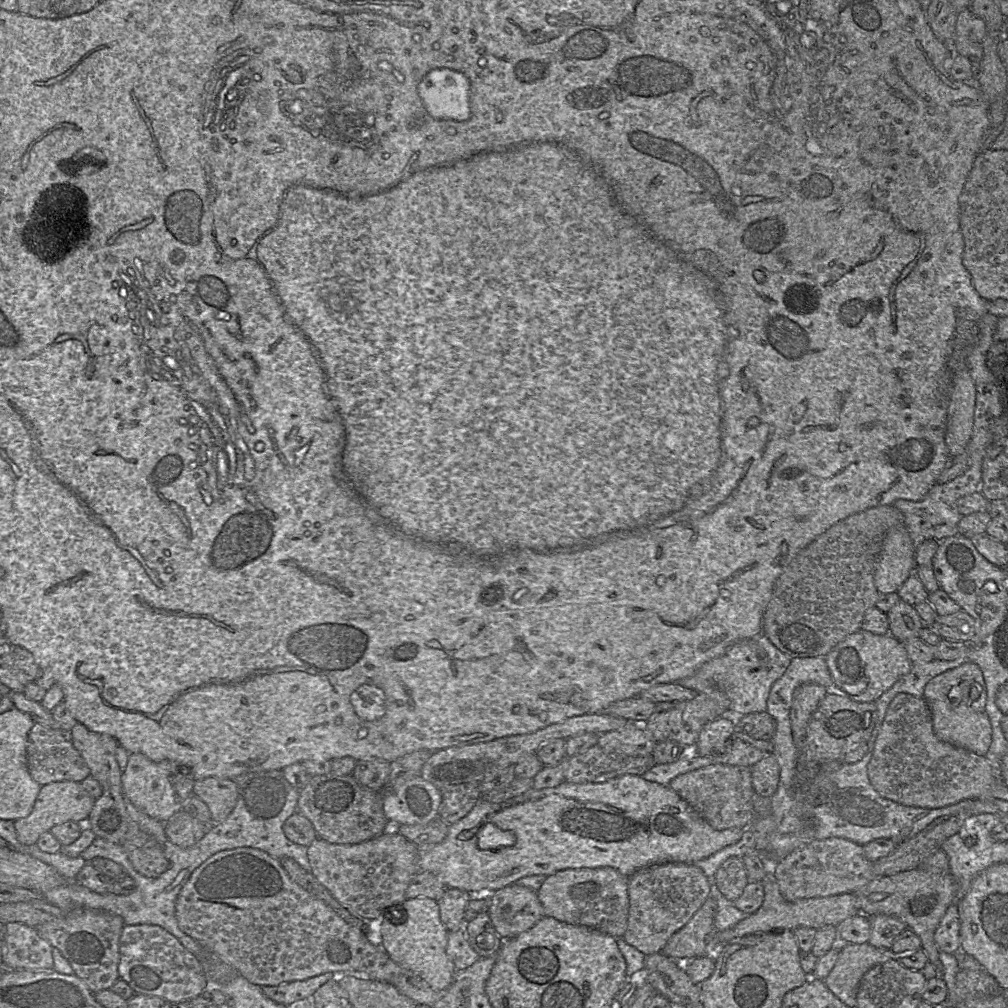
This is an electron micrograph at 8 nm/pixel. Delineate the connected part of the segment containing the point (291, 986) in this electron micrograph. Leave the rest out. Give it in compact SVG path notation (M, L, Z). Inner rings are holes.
M345 971L328 972L306 980L284 982L277 986L262 986L261 989L271 1000L287 1006L312 996L326 982L338 982L346 976L348 975Z

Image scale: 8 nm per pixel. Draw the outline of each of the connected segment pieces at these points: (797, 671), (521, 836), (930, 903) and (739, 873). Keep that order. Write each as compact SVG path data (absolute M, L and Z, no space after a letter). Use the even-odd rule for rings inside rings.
M825 656L791 659L785 673L771 687L767 712L776 721L776 732L771 741L773 754L780 766L780 780L777 791L769 797L770 814L755 818L748 827L754 835L757 852L780 861L800 846L830 837L846 838L860 845L879 838L887 838L898 844L914 837L935 819L958 813L961 806L972 803L973 799L967 799L945 807L923 808L882 797L868 777L873 751L868 751L856 763L841 761L838 768L819 770L813 777L799 775L799 785L796 786L798 749L793 741L790 710L796 689L804 683L819 684L828 691L834 689Z
M623 774L621 776L609 779L602 783L570 783L563 781L553 788L536 790L531 788L521 795L513 797L501 803L492 803L484 797L479 797L471 811L459 821L448 826L448 832L444 840L432 847L423 847L419 849L419 870L428 871L438 877L446 888L456 888L470 892L495 892L508 885L514 884L517 880L534 875L544 875L546 877L565 869L582 869L582 868L602 868L611 867L620 874L630 878L640 869L663 863L686 863L694 864L726 846L736 843L743 835L744 830L740 828L731 828L725 830L716 830L711 827L707 821L685 800L667 785L661 785L656 782L645 780L642 775ZM486 824L493 824L501 831L509 831L514 835L514 844L509 846L499 846L496 849L484 850L479 847L479 838L477 833Z
M917 867L893 875L876 877L865 886L852 892L858 903L858 912L866 916L886 914L901 919L921 939L922 949L934 968L936 977L943 978L944 968L940 960L940 952L935 942L935 931L945 912L956 900L958 883L950 872L932 873Z
M740 857L725 860L715 872L714 883L718 891L730 901L735 901L750 882L747 870Z

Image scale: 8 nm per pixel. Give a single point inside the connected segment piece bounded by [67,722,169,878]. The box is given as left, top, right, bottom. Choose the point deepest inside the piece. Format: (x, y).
(108, 819)

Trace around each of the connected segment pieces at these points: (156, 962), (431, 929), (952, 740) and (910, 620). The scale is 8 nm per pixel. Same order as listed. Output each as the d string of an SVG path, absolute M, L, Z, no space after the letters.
M125 925L119 942L119 977L135 993L163 998L171 1004L191 1001L212 987L201 961L161 926Z
M418 897L400 904L380 920L380 946L400 967L419 976L433 990L444 992L452 984L456 968L446 953L449 932L441 922L438 901Z
M968 662L935 676L926 684L923 699L932 715L933 731L940 740L985 756L992 728L985 709L986 688L979 666Z
M899 600L888 612L889 634L900 642L919 637L924 624L914 606Z

